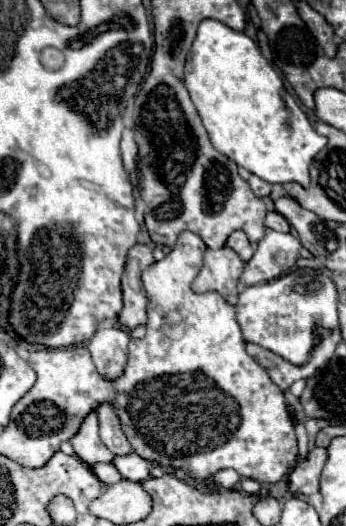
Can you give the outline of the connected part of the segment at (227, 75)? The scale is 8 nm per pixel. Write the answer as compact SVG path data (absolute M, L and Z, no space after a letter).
M204 19L198 27L198 35L194 39L194 45L186 63L184 83L202 119L202 125L210 135L212 145L220 153L224 153L236 165L248 169L250 173L258 175L260 179L272 185L274 183L284 185L290 181L302 187L310 185L308 167L316 157L316 153L320 153L326 147L328 139L314 131L306 113L300 109L292 93L284 87L284 81L280 79L280 75L268 65L258 45L248 35L234 31L216 19Z

